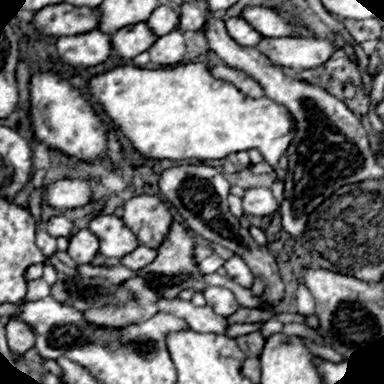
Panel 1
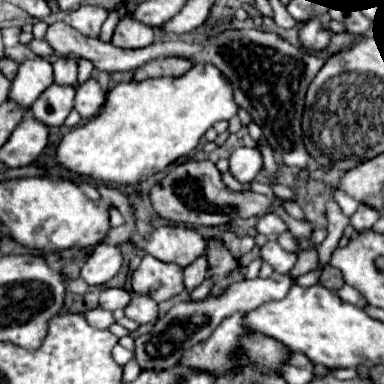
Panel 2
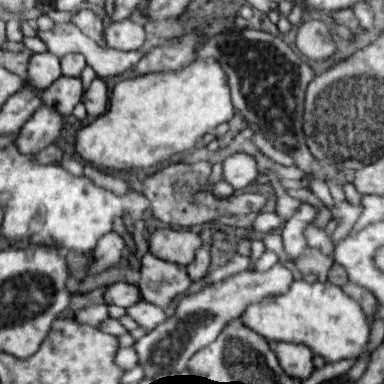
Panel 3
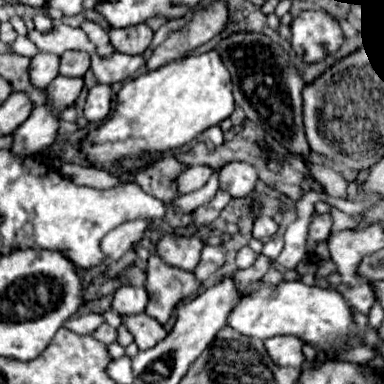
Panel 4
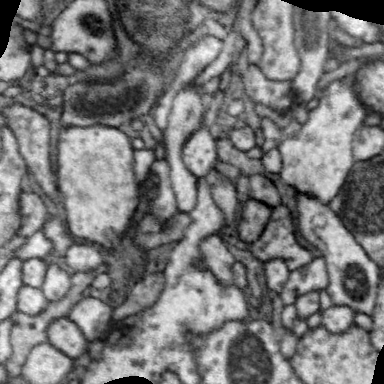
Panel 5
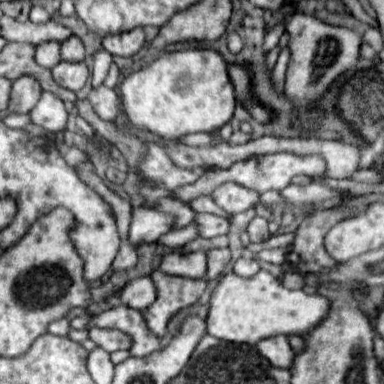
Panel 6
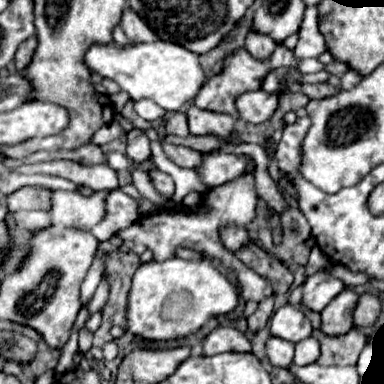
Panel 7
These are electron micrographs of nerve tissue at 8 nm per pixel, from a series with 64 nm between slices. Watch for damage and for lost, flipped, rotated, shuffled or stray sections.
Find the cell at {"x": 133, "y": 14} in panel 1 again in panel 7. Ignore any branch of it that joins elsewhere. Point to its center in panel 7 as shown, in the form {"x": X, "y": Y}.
{"x": 305, "y": 351}

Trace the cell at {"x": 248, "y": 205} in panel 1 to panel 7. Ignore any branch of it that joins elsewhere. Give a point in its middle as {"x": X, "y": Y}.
{"x": 162, "y": 181}

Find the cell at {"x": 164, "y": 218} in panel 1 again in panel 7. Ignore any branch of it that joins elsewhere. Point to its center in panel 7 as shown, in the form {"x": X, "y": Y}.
{"x": 221, "y": 124}

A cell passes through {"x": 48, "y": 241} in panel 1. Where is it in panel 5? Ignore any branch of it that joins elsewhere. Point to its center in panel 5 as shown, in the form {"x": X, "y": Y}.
{"x": 289, "y": 343}

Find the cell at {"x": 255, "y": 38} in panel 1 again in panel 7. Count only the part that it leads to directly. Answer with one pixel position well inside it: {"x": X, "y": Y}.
{"x": 223, "y": 338}

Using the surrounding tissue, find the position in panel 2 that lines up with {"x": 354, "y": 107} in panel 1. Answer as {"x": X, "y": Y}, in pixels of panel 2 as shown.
{"x": 266, "y": 25}

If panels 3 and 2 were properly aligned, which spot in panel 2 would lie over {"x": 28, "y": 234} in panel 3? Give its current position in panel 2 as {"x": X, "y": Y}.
{"x": 29, "y": 241}

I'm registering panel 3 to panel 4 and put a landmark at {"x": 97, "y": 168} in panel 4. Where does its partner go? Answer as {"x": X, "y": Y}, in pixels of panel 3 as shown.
{"x": 102, "y": 163}

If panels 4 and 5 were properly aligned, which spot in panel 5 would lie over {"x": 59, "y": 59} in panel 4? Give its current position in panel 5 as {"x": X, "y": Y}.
{"x": 29, "y": 288}

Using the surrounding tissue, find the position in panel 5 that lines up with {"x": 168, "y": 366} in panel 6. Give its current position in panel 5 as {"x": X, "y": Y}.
{"x": 349, "y": 256}

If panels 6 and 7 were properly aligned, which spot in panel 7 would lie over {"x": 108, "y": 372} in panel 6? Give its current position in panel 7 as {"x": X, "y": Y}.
{"x": 302, "y": 31}

